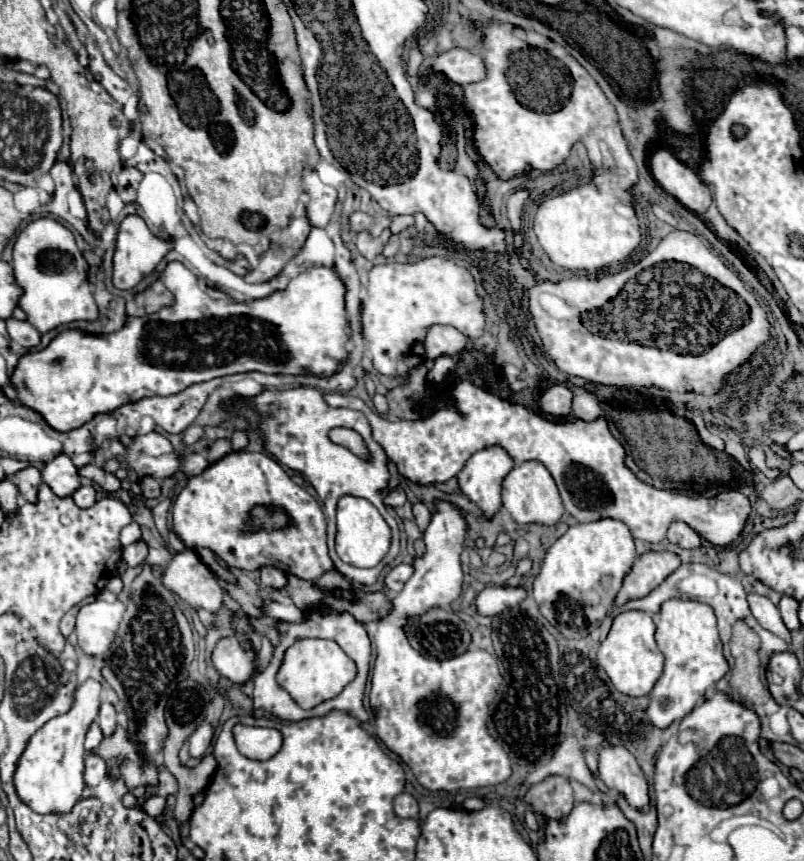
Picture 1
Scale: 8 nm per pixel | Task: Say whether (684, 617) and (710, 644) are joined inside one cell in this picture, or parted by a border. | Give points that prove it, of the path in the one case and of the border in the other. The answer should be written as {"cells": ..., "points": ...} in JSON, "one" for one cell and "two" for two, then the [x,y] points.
{"cells":"one","points":[[708,641]]}

